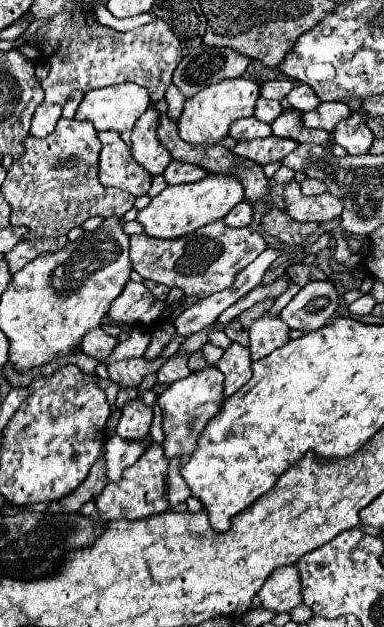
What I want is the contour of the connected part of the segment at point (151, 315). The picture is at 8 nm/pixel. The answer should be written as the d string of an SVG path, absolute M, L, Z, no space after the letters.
M127 281L121 295L111 303L107 317L119 323L149 327L161 321L165 309L163 301L155 301L151 291L143 283Z

